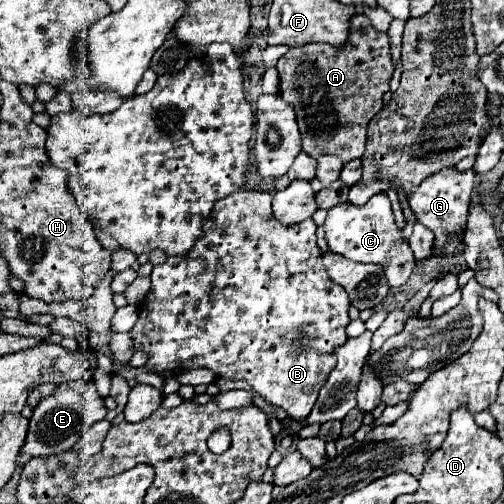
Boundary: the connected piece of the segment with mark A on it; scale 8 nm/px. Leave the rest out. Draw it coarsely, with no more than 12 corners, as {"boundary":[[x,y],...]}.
{"boundary":[[365,14],[349,38],[291,48],[279,94],[303,150],[343,162],[393,74],[387,34]]}

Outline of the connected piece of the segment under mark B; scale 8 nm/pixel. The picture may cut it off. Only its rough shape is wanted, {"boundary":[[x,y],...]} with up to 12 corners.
{"boundary":[[215,202],[151,272],[145,370],[309,416],[347,340],[315,222]]}

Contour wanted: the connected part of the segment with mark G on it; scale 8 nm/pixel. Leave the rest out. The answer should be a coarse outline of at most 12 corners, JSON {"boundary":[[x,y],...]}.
{"boundary":[[473,170],[425,178],[411,194],[435,246],[467,222]]}

